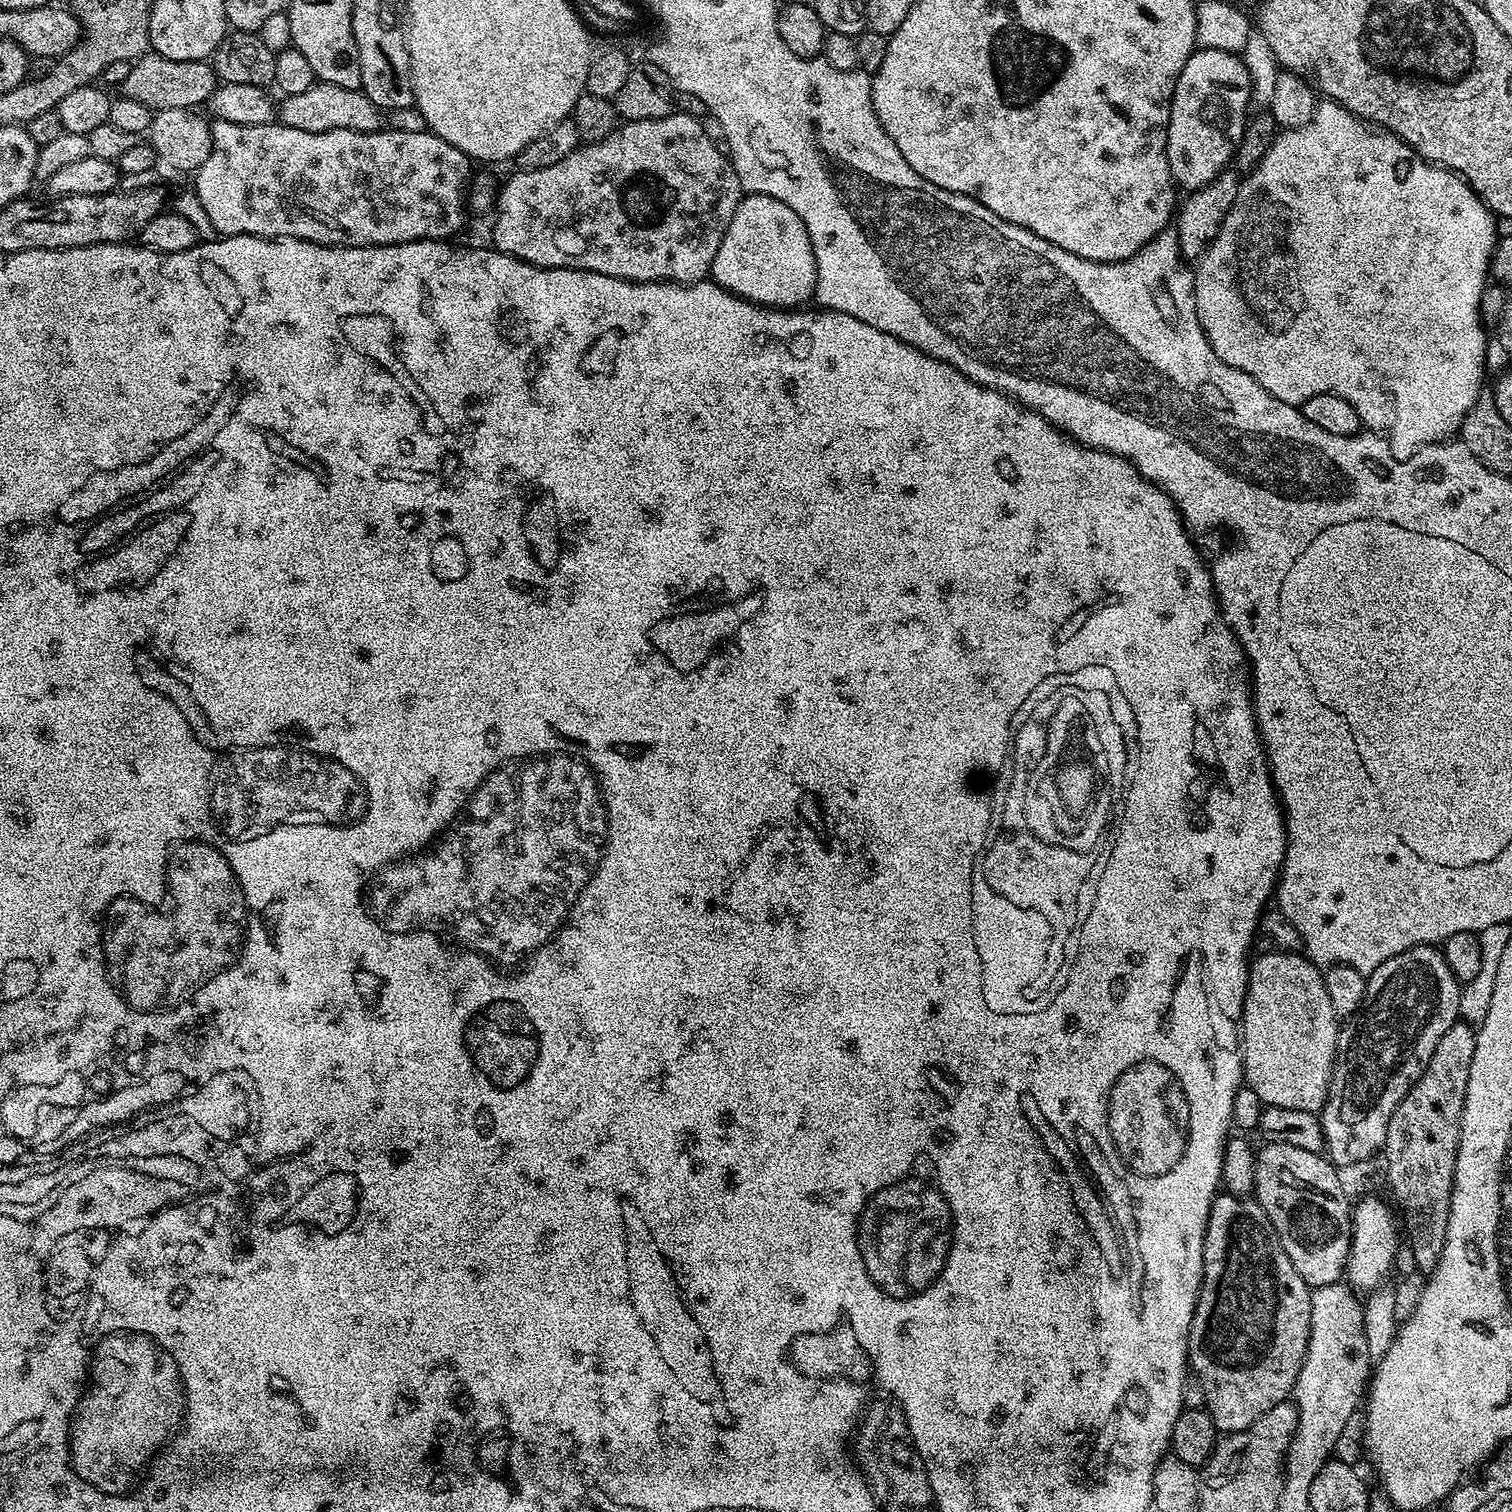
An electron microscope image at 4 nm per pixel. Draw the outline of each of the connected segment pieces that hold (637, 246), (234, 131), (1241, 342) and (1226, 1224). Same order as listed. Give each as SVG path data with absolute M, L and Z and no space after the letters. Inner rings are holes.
M673 110L669 116L662 118L630 120L621 123L606 138L581 143L580 147L566 154L562 162L554 162L554 166L546 166L542 170L529 172L516 170L516 173L505 184L499 185L494 205L496 221L492 224L490 244L498 252L505 252L507 256L516 256L519 260L524 260L527 264L533 264L539 268L581 268L614 278L634 280L638 284L671 282L687 286L705 279L711 273L714 254L718 254L718 246L722 246L726 226L730 226L730 218L734 218L734 210L740 205L741 199L740 179L731 159L722 151L721 145L706 138L697 117Z
M213 119L210 127L212 149L206 162L202 162L202 166L197 168L194 173L194 179L196 179L194 191L206 212L206 217L213 223L214 232L221 237L245 235L279 238L285 236L295 240L309 240L315 244L331 244L341 248L369 248L370 246L401 244L415 240L447 241L464 224L466 185L470 180L470 175L468 176L470 157L462 150L458 150L458 146L450 146L450 142L436 136L431 130L426 130L422 134L406 134L399 132L397 128L388 126L375 132L359 132L358 130L307 132L306 130L288 128L279 122L259 124L258 126L238 126L234 122L218 119Z
M1327 98L1321 99L1317 103L1315 116L1312 117L1312 120L1306 122L1300 128L1283 129L1272 139L1272 145L1268 147L1266 154L1257 162L1255 168L1239 181L1237 198L1233 202L1232 208L1226 213L1216 236L1209 242L1199 259L1195 261L1196 311L1200 313L1200 325L1214 350L1214 354L1218 354L1218 358L1222 362L1226 362L1226 366L1250 374L1250 378L1254 378L1254 382L1258 382L1258 386L1265 388L1274 398L1278 398L1287 404L1299 406L1306 402L1306 398L1314 398L1314 394L1338 394L1338 398L1346 398L1346 402L1350 402L1350 406L1354 406L1360 423L1365 429L1371 430L1387 440L1396 460L1408 460L1414 454L1421 452L1427 444L1438 444L1455 437L1460 431L1461 422L1466 418L1468 411L1476 405L1476 399L1480 397L1482 391L1480 383L1484 380L1484 347L1487 346L1488 340L1484 337L1486 328L1480 321L1479 302L1485 285L1490 280L1492 253L1496 251L1496 241L1498 239L1496 223L1498 223L1497 217L1481 202L1479 194L1460 175L1453 174L1448 169L1435 164L1429 164L1404 140L1399 140L1391 132L1373 130L1360 117L1355 116L1353 112L1346 111L1336 101ZM1468 360L1472 363L1472 380L1467 380Z
M1227 1194L1217 1195L1210 1206L1210 1216L1206 1222L1206 1234L1204 1235L1204 1245L1202 1246L1200 1293L1196 1298L1196 1309L1192 1315L1190 1330L1188 1331L1187 1358L1191 1375L1198 1377L1202 1382L1202 1390L1206 1394L1204 1408L1210 1414L1217 1433L1227 1434L1238 1430L1246 1430L1258 1418L1262 1418L1262 1414L1266 1414L1266 1410L1285 1403L1293 1395L1296 1379L1304 1365L1306 1350L1310 1342L1311 1313L1312 1289L1304 1281L1302 1274L1298 1274L1298 1270L1294 1270L1294 1262L1290 1262L1286 1250L1282 1250L1276 1231L1272 1229L1272 1223L1265 1218L1262 1206L1252 1198Z

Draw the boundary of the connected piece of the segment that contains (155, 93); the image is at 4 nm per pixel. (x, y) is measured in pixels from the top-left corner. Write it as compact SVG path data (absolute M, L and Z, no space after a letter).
M149 50L131 63L130 74L118 86L119 91L126 98L134 98L134 102L142 102L142 106L156 112L179 108L199 109L207 105L218 83L216 71L208 60L171 60Z

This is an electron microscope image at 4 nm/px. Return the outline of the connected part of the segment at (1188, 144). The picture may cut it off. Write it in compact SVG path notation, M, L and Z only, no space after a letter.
M1197 47L1186 66L1182 66L1174 86L1166 138L1170 174L1181 189L1197 191L1229 167L1244 137L1251 88L1251 75L1241 57L1230 52Z

